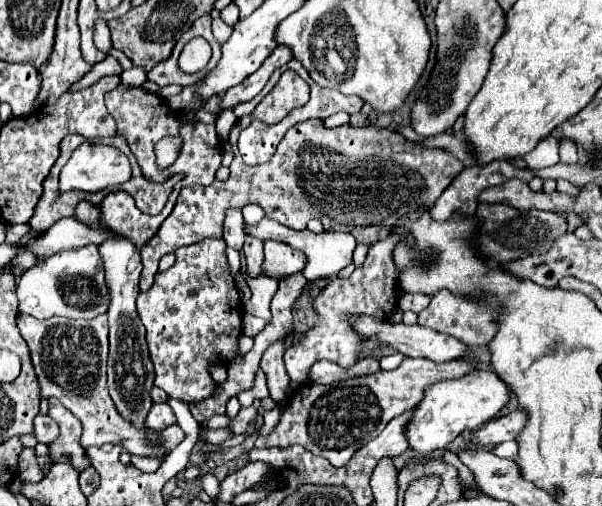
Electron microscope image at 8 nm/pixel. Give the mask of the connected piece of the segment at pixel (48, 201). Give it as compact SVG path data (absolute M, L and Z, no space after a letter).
M68 135L62 141L60 147L60 157L54 163L48 179L44 181L44 195L40 197L32 219L28 221L30 231L20 239L22 243L30 243L30 239L34 239L34 235L42 235L42 231L46 231L46 227L52 227L58 219L64 217L76 217L76 205L80 201L88 201L94 203L96 207L102 203L106 191L98 191L98 193L84 193L84 191L60 191L58 187L58 177L62 167L66 165L66 161L70 159L72 151L82 145L86 139L80 135Z

